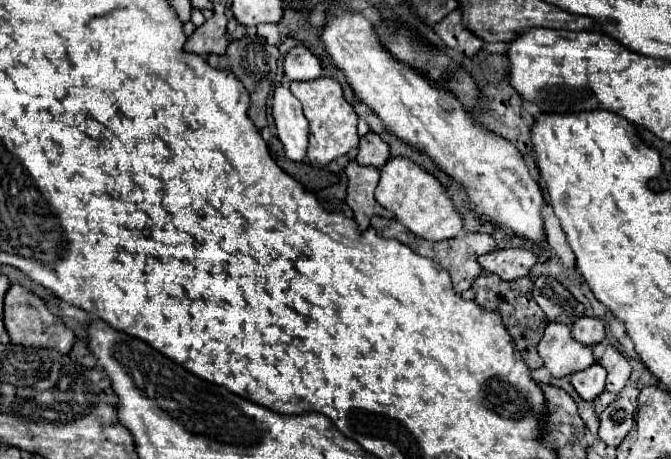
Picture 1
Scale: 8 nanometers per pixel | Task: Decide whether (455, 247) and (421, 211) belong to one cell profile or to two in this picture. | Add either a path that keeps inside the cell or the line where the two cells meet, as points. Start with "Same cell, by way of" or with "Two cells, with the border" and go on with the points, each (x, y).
Two cells, with the border (395, 219), (416, 236), (429, 241), (449, 240), (463, 233)

